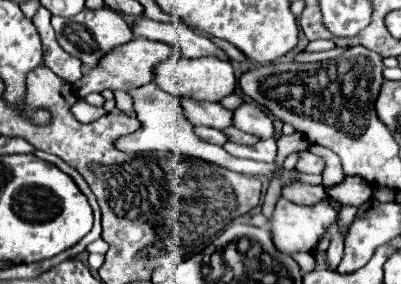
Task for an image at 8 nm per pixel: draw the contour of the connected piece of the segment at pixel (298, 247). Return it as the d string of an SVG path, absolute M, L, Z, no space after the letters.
M279 196L273 218L271 218L271 236L275 240L275 246L281 252L287 252L287 254L311 252L317 246L319 238L325 236L325 232L333 220L335 220L335 210L331 208L329 200L323 200L315 206L301 206L301 204L289 202L287 198Z

